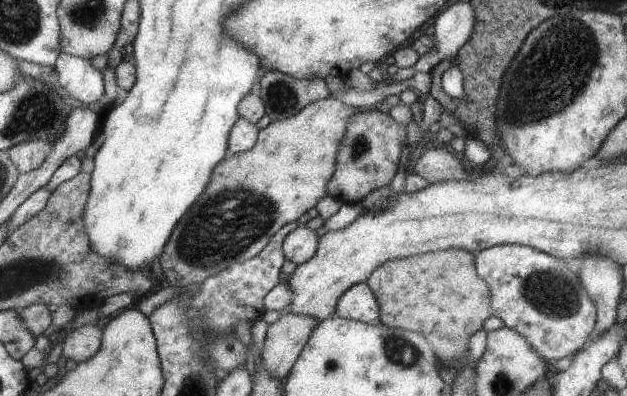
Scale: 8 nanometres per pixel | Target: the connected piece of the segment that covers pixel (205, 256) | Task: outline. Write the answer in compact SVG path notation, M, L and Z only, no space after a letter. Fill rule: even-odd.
M329 97L316 99L302 106L296 115L271 121L257 133L256 141L248 151L222 158L214 167L205 191L178 221L172 235L166 240L164 252L158 258L167 283L179 288L196 287L224 267L230 267L232 261L244 263L252 259L264 249L280 227L296 221L310 207L315 207L326 194L326 185L333 176L342 143L340 137L345 137L346 127L355 112L356 109L340 100Z

